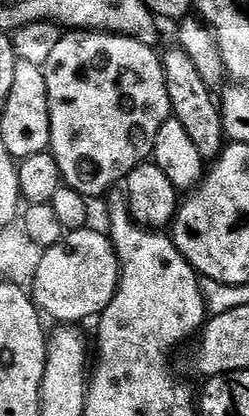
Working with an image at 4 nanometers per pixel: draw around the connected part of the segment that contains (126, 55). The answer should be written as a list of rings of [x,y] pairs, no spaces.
[[[74,30],[56,42],[56,50],[52,50],[42,73],[48,86],[48,151],[59,164],[61,183],[65,187],[87,198],[105,197],[111,189],[121,185],[136,166],[153,157],[156,134],[160,134],[160,126],[172,116],[162,58],[154,51],[151,45],[136,38],[112,32]]]

